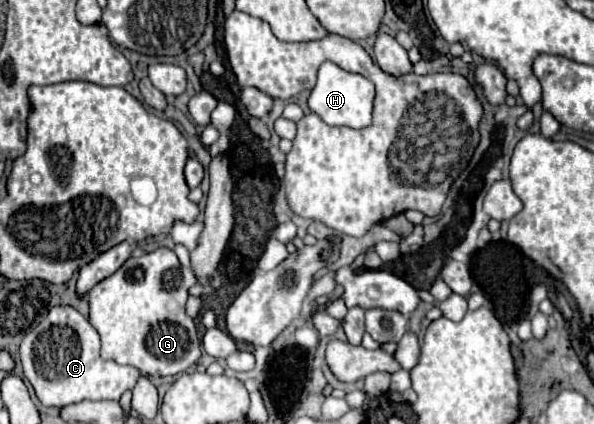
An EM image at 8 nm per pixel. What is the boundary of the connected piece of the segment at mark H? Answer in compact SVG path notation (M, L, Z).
M324 63L318 69L318 81L308 97L308 107L316 115L320 115L328 125L348 125L354 129L362 129L372 123L374 95L374 83L370 83L370 79L366 79L364 75L344 71L334 63Z

